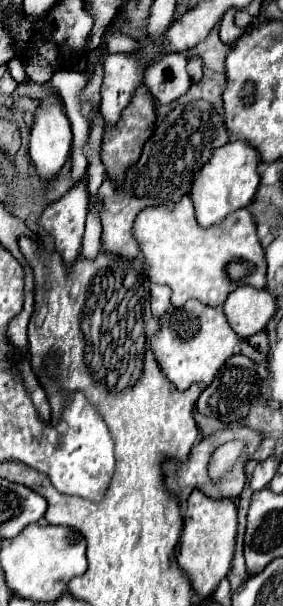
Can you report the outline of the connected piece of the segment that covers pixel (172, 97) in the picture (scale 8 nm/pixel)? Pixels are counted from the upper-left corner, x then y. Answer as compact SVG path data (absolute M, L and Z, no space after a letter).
M170 53L160 61L152 61L152 65L148 65L148 69L144 71L144 85L150 87L152 95L160 101L160 105L176 101L192 85L192 79L186 71L184 53Z

